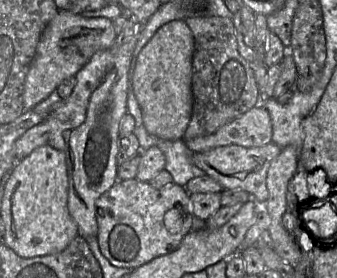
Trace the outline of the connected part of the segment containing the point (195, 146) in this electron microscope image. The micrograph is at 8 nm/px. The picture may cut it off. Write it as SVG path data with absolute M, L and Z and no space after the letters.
M256 106L213 134L184 141L193 152L205 152L228 145L255 148L272 142L272 133L269 112L262 106Z

